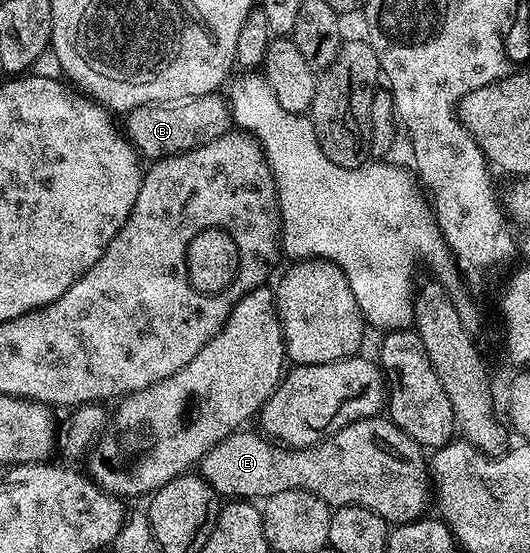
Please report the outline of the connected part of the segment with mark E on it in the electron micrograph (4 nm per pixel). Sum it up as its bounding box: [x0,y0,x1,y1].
[199,415,430,526]

